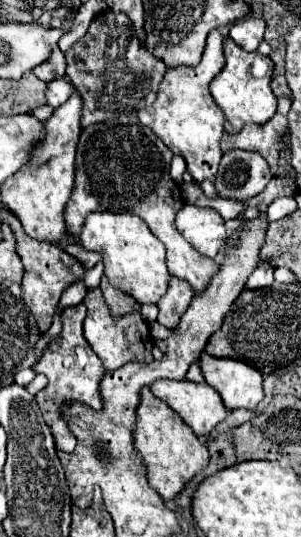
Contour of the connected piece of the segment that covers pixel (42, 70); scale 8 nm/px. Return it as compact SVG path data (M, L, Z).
M54 47L52 53L50 53L50 57L42 65L34 67L34 75L38 79L42 79L42 81L52 81L52 79L64 77L64 69L66 69L64 65L66 65L64 53L58 47Z

